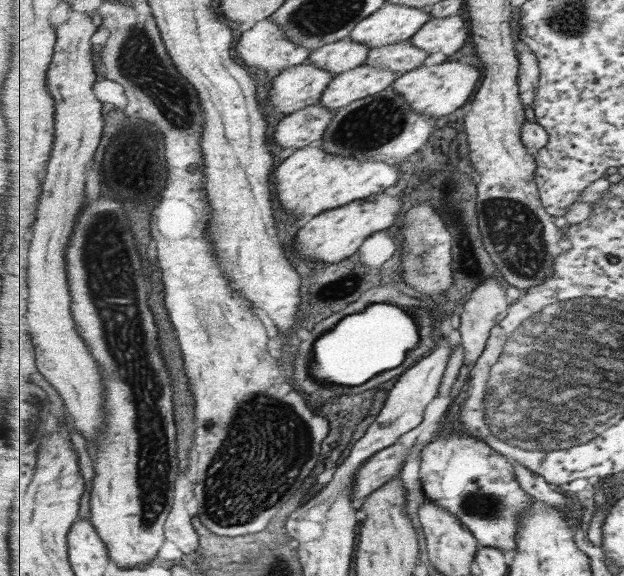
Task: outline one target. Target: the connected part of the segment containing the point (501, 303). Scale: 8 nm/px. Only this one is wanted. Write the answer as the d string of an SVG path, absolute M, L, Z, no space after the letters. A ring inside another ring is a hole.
M493 277L485 280L485 284L481 284L475 292L471 292L469 300L463 305L459 328L462 336L461 344L465 348L464 364L473 365L475 360L483 354L485 344L491 336L491 330L507 316L510 303L507 302L505 288L501 287L501 284Z

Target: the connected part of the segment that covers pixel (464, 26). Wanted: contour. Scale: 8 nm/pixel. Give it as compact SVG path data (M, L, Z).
M450 15L431 19L411 41L417 47L433 54L456 55L469 40L469 22L463 16Z

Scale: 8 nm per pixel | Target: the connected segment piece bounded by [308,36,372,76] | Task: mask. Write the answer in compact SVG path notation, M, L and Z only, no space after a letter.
M349 36L314 50L308 62L328 69L335 76L361 66L371 51L367 43L355 42Z

